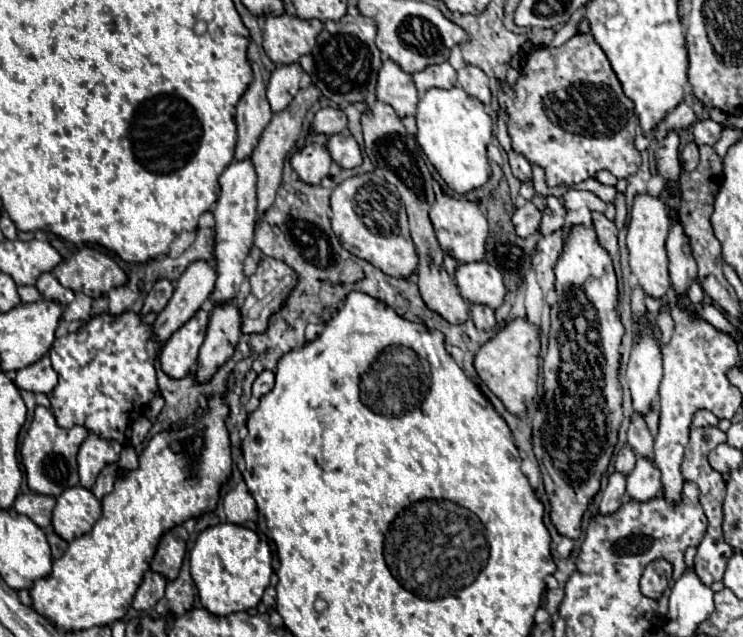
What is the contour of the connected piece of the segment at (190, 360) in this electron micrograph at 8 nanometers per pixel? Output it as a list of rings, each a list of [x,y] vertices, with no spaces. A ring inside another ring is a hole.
[[[200,309],[186,325],[182,325],[166,341],[160,353],[160,367],[172,379],[182,379],[192,373],[198,357],[198,349],[206,337],[208,313]]]

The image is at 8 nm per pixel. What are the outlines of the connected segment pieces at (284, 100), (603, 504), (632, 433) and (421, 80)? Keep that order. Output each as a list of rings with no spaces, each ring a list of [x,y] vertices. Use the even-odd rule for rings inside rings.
[[[298,63],[276,67],[266,87],[266,99],[270,103],[272,113],[280,113],[290,105],[294,95],[300,91],[298,87],[300,75],[302,75],[302,69]]]
[[[614,471],[608,477],[608,487],[602,493],[602,501],[600,501],[600,511],[602,513],[614,513],[622,501],[626,499],[626,475]]]
[[[636,413],[632,415],[632,421],[630,421],[630,427],[628,427],[628,445],[632,445],[634,453],[640,455],[644,453],[646,457],[652,457],[652,445],[654,445],[654,435],[650,433],[646,421],[644,421],[644,415]]]
[[[444,63],[444,65],[432,65],[428,67],[426,71],[422,73],[414,73],[414,83],[416,83],[416,89],[420,93],[432,89],[432,87],[438,87],[438,89],[452,89],[456,85],[456,71],[450,63]]]

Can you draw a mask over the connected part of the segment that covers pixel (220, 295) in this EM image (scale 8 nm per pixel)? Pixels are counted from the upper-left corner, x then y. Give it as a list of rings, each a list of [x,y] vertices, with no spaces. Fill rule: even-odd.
[[[232,161],[224,173],[220,175],[220,197],[212,209],[214,215],[214,261],[216,261],[216,287],[212,291],[212,301],[216,305],[228,303],[238,297],[240,285],[246,281],[244,275],[244,259],[250,253],[254,225],[256,225],[256,173],[252,169],[252,161]]]

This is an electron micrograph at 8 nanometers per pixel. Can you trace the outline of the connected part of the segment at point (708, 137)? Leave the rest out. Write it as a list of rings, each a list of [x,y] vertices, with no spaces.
[[[706,119],[706,121],[696,121],[696,125],[692,125],[692,133],[698,145],[714,145],[720,139],[722,133],[722,125]]]

